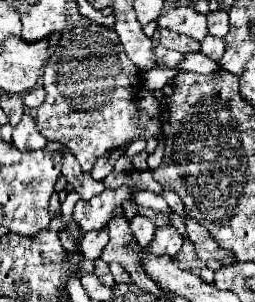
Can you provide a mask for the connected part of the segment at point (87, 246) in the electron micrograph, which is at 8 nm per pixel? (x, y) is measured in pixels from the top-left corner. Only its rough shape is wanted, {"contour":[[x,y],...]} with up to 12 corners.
{"contour":[[92,230],[80,240],[80,252],[96,260],[108,244],[108,230]]}

